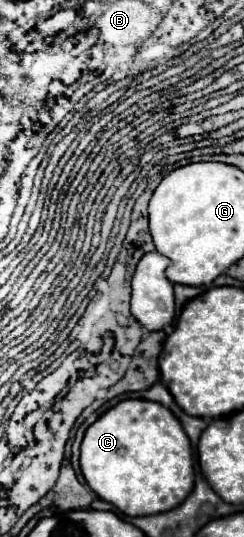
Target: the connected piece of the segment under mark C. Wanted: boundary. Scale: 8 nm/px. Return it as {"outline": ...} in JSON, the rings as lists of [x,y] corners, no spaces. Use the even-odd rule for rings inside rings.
{"outline":[[[124,399],[88,427],[80,467],[88,487],[128,517],[170,511],[194,487],[193,449],[186,431],[170,409],[144,399]]]}

